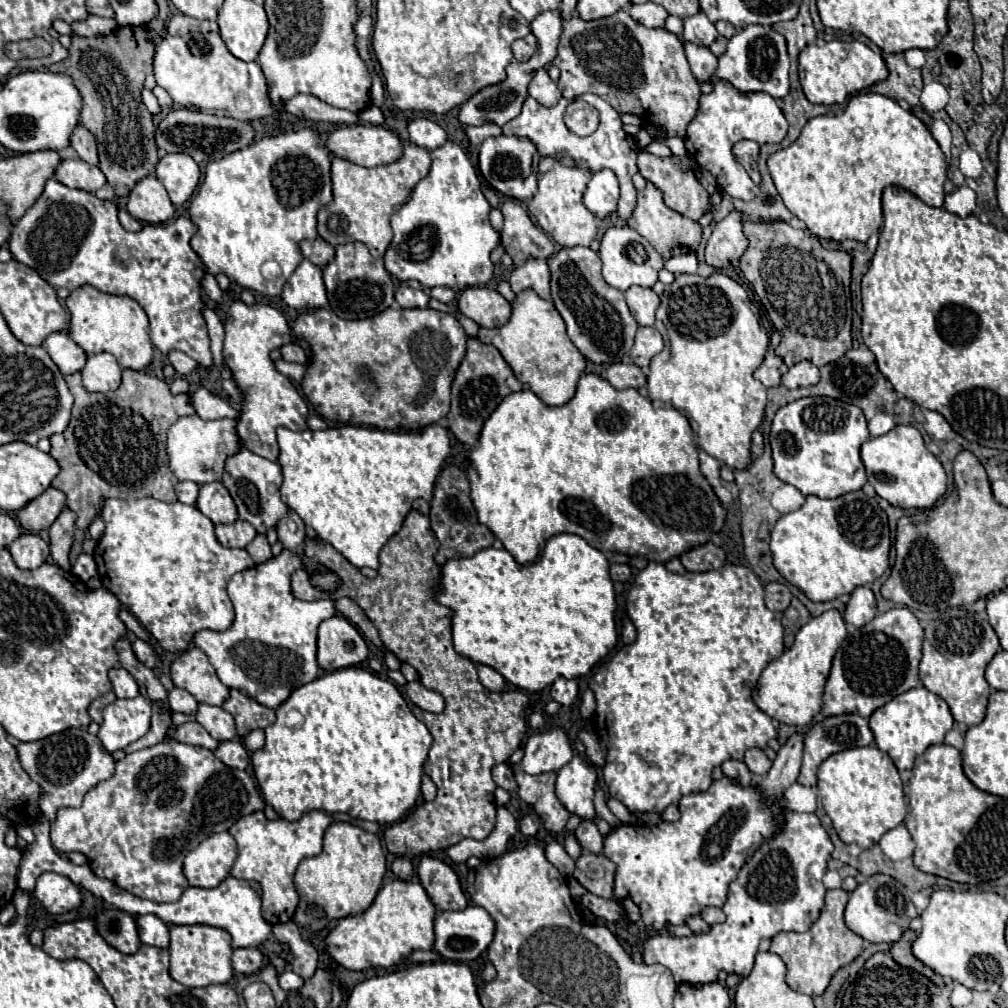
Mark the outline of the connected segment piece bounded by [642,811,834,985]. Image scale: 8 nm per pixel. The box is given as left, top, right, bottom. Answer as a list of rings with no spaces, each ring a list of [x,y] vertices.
[[[786,811],[786,827],[780,835],[762,845],[730,883],[728,899],[722,907],[726,921],[710,925],[706,933],[694,933],[692,937],[672,937],[668,933],[652,935],[644,943],[644,963],[668,967],[678,985],[714,983],[720,969],[746,977],[754,965],[760,941],[772,939],[780,931],[808,931],[818,919],[826,893],[822,875],[826,873],[826,861],[832,849],[834,845],[814,813]]]

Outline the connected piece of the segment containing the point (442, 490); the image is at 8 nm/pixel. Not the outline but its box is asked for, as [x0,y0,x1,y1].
[430,465,496,565]

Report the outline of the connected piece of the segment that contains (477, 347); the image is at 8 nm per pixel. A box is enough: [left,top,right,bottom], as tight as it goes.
[446,337,522,447]

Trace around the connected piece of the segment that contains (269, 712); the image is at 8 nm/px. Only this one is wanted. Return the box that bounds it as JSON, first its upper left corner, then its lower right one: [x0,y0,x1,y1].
[222,689,276,739]

